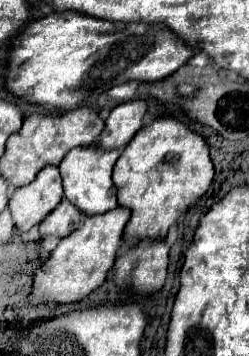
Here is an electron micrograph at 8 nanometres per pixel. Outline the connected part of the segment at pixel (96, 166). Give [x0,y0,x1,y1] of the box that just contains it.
[60,145,120,217]

